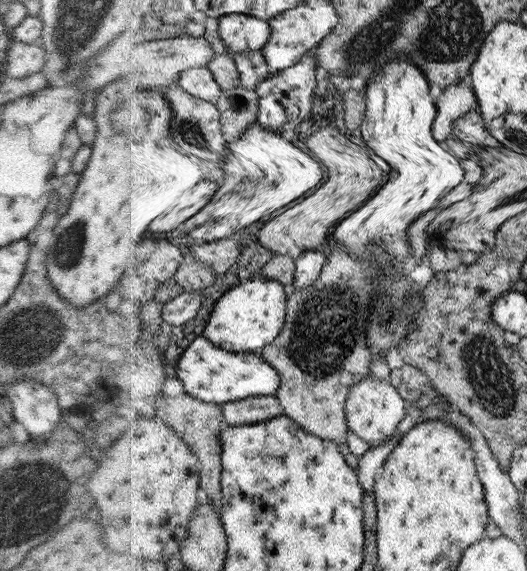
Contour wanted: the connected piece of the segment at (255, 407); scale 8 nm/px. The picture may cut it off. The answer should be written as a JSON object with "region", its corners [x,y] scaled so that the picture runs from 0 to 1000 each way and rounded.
{"region":[[[486,694],[427,709],[429,736],[444,746],[512,739],[543,722],[528,694]]]}

